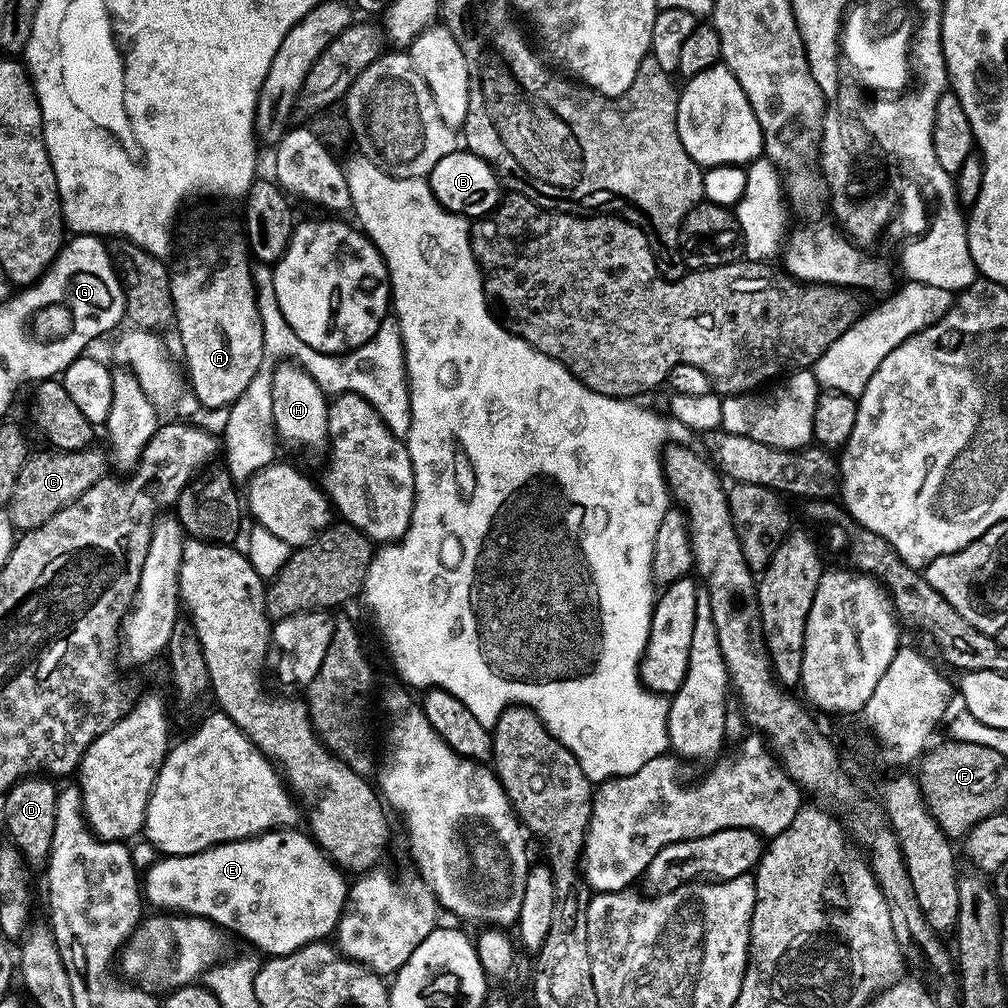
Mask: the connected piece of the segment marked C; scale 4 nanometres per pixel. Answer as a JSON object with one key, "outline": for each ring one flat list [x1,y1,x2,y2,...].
{"outline":[[89,446,77,452,62,452,47,450,48,452,33,451,27,462,22,466,22,474,18,474,18,486,14,486,12,502,7,511,12,516,13,526,21,533,31,531,32,528,42,526,58,510,70,506,94,482,109,475,110,456,103,447]]}

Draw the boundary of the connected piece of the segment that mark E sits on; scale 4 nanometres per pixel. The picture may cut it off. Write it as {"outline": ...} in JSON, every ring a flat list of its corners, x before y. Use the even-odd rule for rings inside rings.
{"outline":[[272,829,250,839,216,844,193,855,161,857,145,871,142,892,151,907,158,907,155,909,201,916,229,933,236,932,269,957,285,956,306,944,327,939,337,929,349,899,350,886,342,875,341,869,305,831]]}

